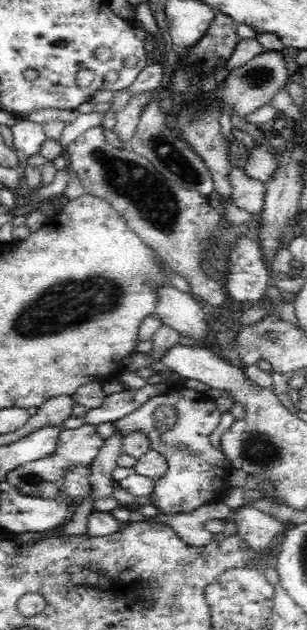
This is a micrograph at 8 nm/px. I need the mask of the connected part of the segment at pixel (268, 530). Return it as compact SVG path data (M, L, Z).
M241 506L233 511L237 534L257 553L270 550L277 534L283 533L285 526L268 513L256 508Z

